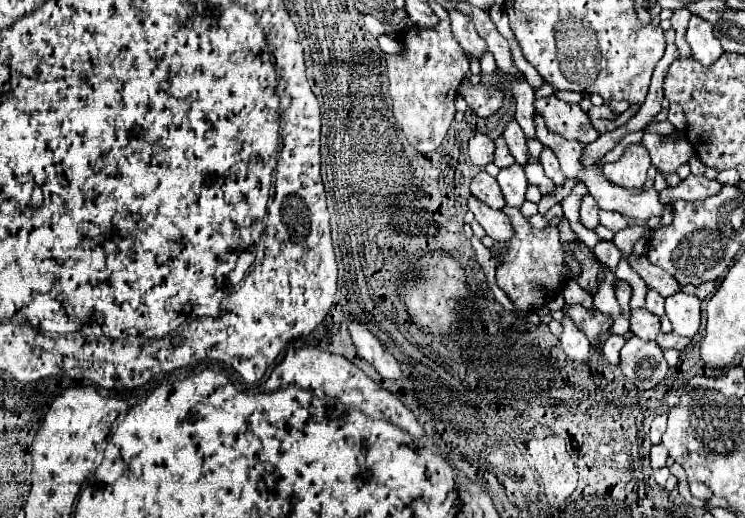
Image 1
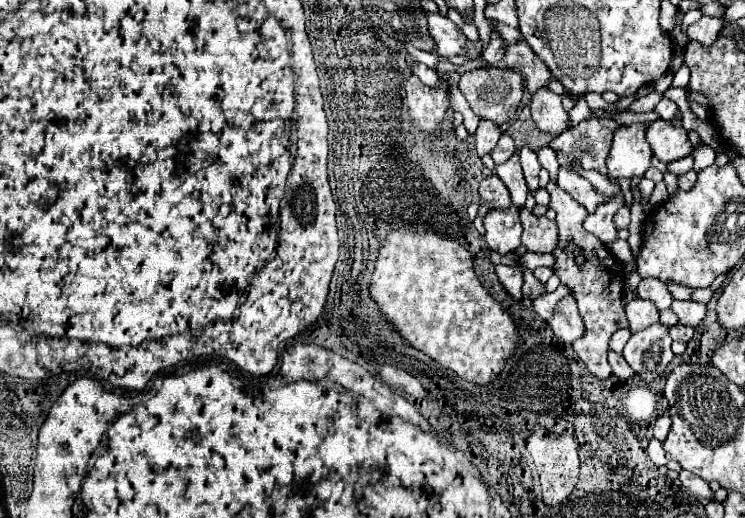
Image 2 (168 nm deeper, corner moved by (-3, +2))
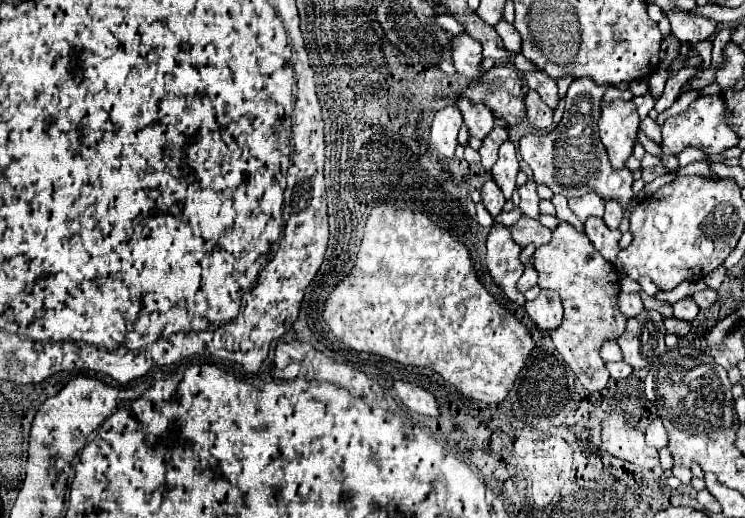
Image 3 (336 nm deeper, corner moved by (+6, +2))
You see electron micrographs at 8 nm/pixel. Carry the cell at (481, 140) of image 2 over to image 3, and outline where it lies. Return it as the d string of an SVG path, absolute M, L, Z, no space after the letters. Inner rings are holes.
M459 99L457 107L463 113L463 119L465 119L465 125L469 127L471 137L485 139L495 125L495 117L491 117L491 111L485 105L471 105L467 99Z

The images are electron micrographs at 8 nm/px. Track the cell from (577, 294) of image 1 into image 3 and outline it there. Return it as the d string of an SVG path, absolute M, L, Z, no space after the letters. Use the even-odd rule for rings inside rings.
M541 289L541 295L535 301L527 301L525 311L543 331L553 331L563 321L563 305L557 293L551 289Z

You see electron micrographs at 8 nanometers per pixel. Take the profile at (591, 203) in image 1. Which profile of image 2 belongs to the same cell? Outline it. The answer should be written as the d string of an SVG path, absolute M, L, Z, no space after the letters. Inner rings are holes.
M616 197L612 199L610 203L606 205L600 205L596 209L596 213L588 215L586 221L584 221L584 229L592 235L596 235L604 245L612 243L618 239L618 229L614 227L614 221L612 221L612 215L624 205L624 199L622 197Z

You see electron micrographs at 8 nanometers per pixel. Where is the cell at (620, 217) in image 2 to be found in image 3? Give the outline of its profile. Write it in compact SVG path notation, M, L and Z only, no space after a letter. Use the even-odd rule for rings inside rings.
M607 201L607 207L605 207L605 215L603 215L603 221L609 229L617 229L619 223L623 219L623 207L619 205L619 201Z

